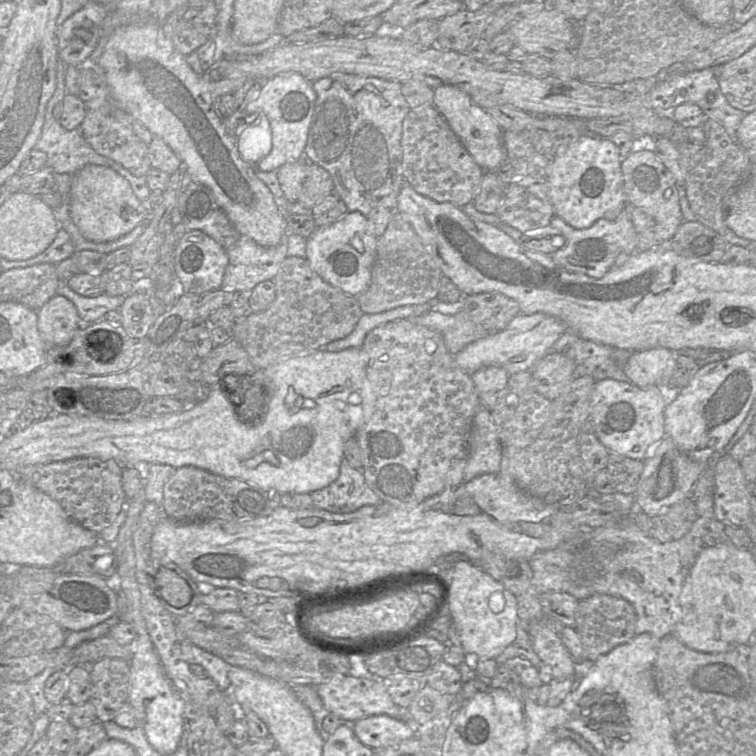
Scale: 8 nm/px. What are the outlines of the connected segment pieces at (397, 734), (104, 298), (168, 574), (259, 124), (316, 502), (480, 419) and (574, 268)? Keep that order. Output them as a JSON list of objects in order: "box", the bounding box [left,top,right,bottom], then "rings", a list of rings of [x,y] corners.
[{"box":[352,714,415,750],"rings":[[[385,714],[365,717],[352,725],[358,739],[373,750],[415,737],[415,729],[410,721]]]},{"box":[57,280,128,329],"rings":[[[59,280],[57,294],[67,297],[77,308],[80,323],[79,328],[84,329],[90,324],[99,320],[105,320],[104,316],[112,310],[119,310],[128,295],[110,296],[100,294],[92,297],[85,297],[74,292],[66,283],[66,280]]]},{"box":[155,567,193,607],"rings":[[[161,567],[155,581],[163,599],[173,607],[183,607],[192,599],[193,589],[187,580],[172,569]]]},{"box":[237,115,271,165],"rings":[[[258,115],[253,126],[246,129],[237,138],[240,156],[254,165],[271,151],[271,127],[265,115]]]},{"box":[311,457,381,513],"rings":[[[344,457],[338,478],[311,494],[313,506],[334,513],[350,513],[366,505],[381,503],[367,485],[361,470],[353,468]]]},{"box":[464,406,503,481],"rings":[[[482,406],[475,414],[469,435],[464,481],[483,474],[499,473],[503,448],[490,410]]]},{"box":[549,209,638,278],"rings":[[[625,209],[616,219],[601,218],[585,229],[573,228],[557,215],[553,216],[549,226],[564,237],[563,247],[552,253],[551,257],[556,264],[571,272],[602,278],[614,266],[619,255],[637,252],[638,235]]]}]

